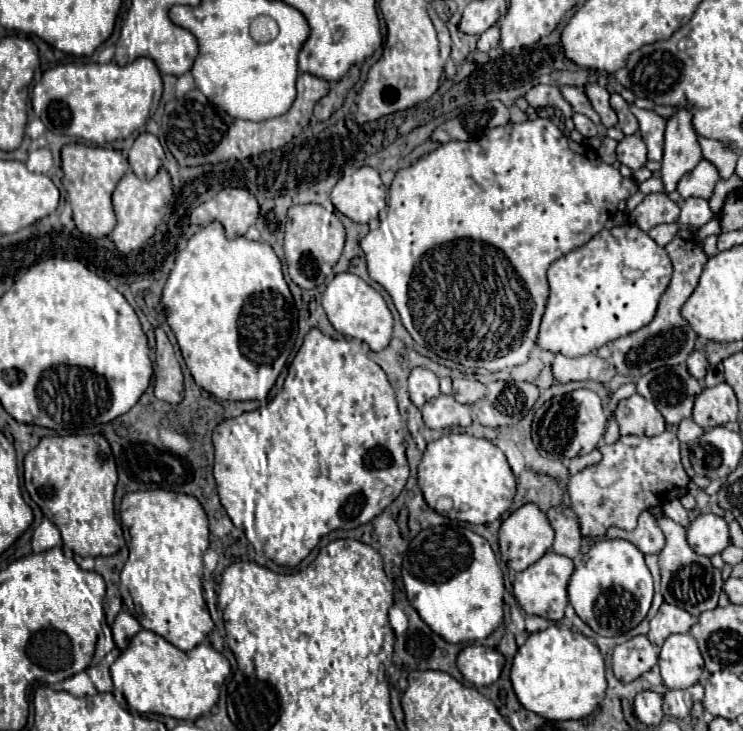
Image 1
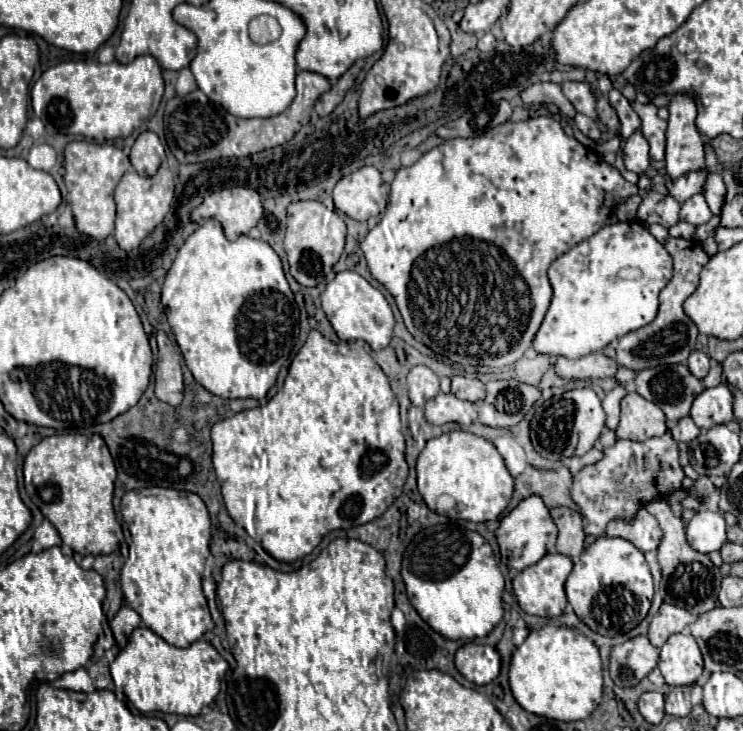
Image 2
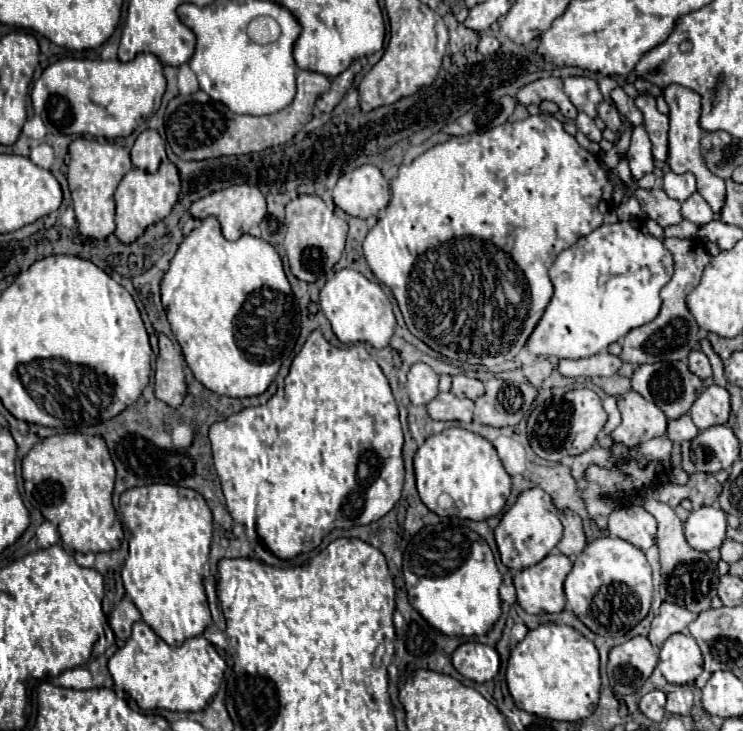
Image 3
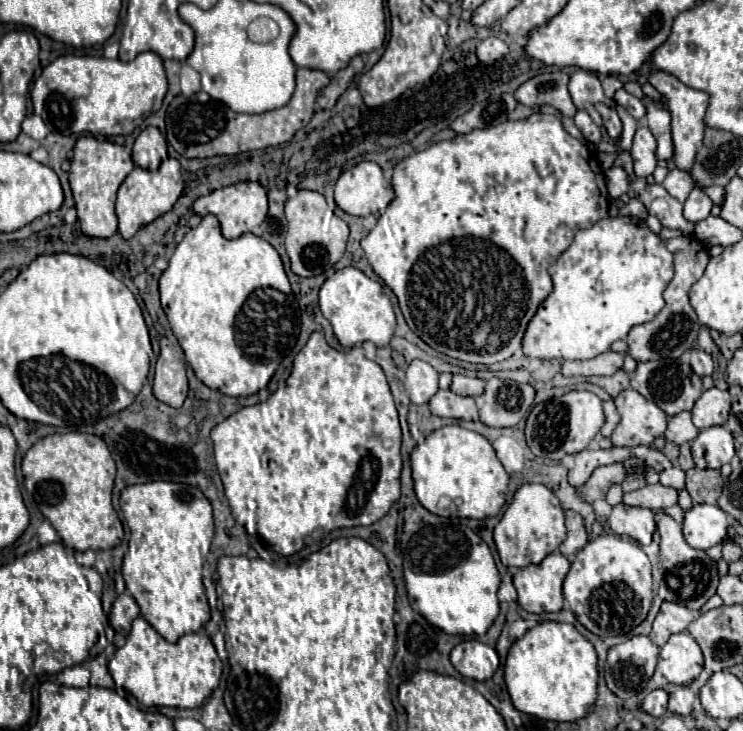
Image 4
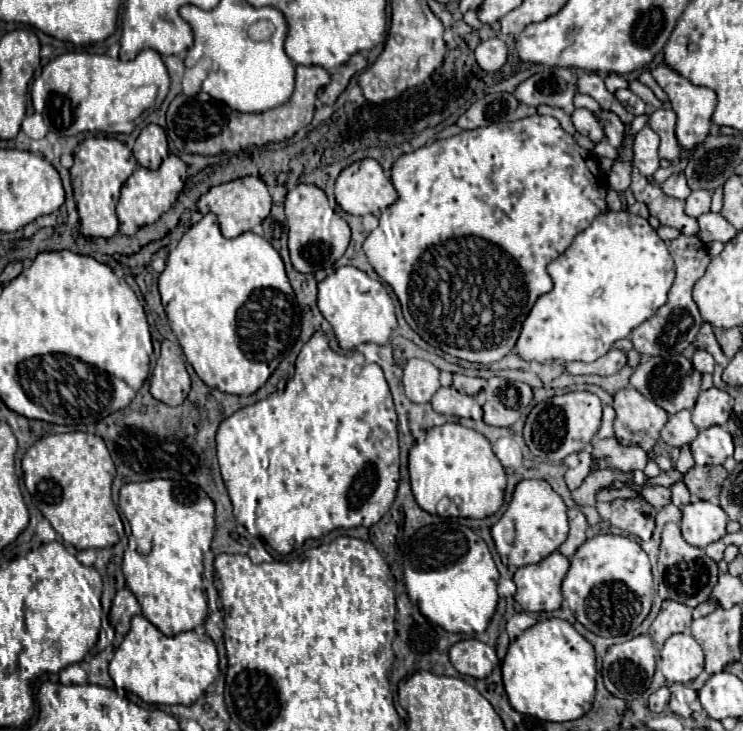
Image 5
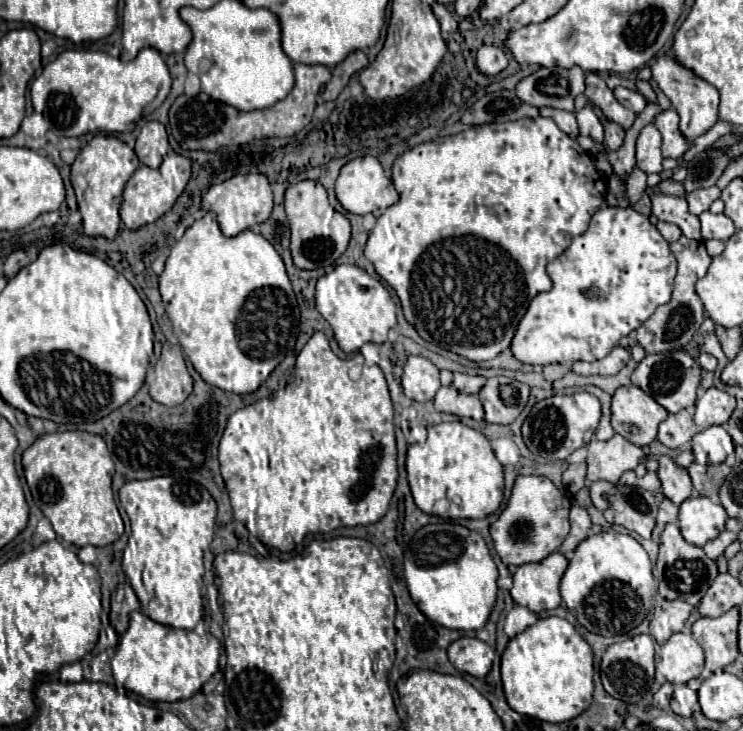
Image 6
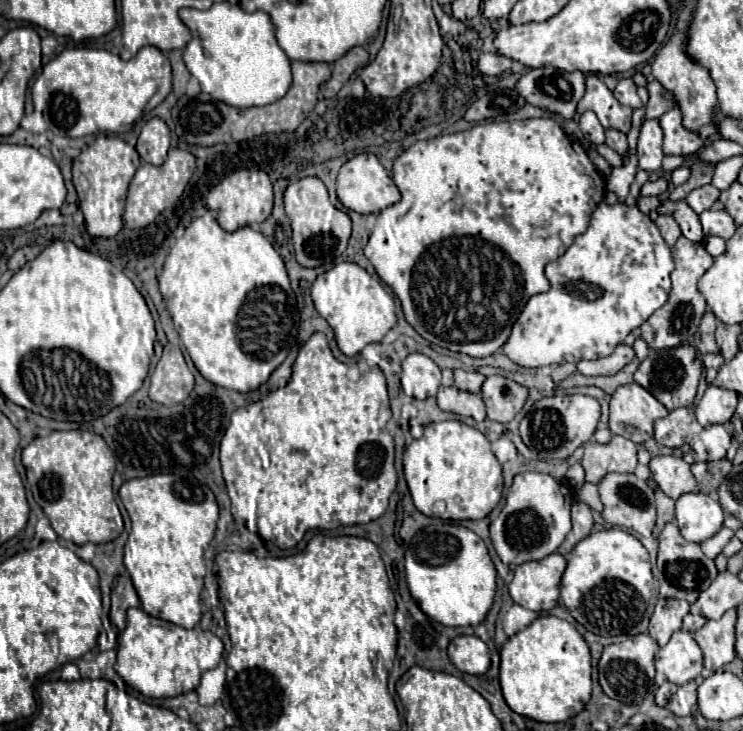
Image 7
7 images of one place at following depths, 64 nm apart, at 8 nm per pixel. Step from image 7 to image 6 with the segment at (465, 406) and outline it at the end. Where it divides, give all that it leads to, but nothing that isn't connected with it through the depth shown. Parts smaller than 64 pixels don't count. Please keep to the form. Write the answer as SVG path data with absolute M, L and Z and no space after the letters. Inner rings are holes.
M442 386L434 396L434 406L440 412L448 412L456 416L472 416L476 422L484 420L480 398L474 394L458 392L454 386Z

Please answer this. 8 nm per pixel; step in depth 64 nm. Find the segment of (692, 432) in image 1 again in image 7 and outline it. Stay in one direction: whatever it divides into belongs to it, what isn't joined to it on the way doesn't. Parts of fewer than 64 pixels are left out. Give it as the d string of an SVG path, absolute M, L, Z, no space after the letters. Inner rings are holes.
M688 408L672 410L666 418L654 422L654 438L658 444L668 448L678 448L684 444L686 428L694 420L692 412Z

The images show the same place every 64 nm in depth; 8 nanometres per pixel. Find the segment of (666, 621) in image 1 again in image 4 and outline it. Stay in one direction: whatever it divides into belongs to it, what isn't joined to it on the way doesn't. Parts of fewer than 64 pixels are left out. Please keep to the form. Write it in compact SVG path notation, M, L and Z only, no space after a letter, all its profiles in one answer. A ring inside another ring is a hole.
M662 602L662 608L654 620L652 632L650 632L650 640L662 648L662 644L666 644L666 640L672 634L678 632L686 632L686 628L690 626L690 622L696 618L696 612L688 610L682 604L676 602Z

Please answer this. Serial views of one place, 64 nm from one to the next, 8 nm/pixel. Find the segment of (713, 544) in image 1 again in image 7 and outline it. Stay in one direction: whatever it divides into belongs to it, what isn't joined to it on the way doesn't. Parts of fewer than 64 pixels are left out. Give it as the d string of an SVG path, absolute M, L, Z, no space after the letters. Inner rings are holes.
M688 492L676 500L676 524L680 534L690 542L712 538L724 520L724 510L718 500L702 492Z

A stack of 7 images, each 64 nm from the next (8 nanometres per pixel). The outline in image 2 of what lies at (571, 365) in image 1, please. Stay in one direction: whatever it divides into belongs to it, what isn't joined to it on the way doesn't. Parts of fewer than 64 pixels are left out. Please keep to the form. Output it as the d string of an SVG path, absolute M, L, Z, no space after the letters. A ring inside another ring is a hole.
M594 352L578 360L568 360L568 358L558 358L556 360L556 374L560 378L612 378L618 370L616 360L608 358L604 352Z

